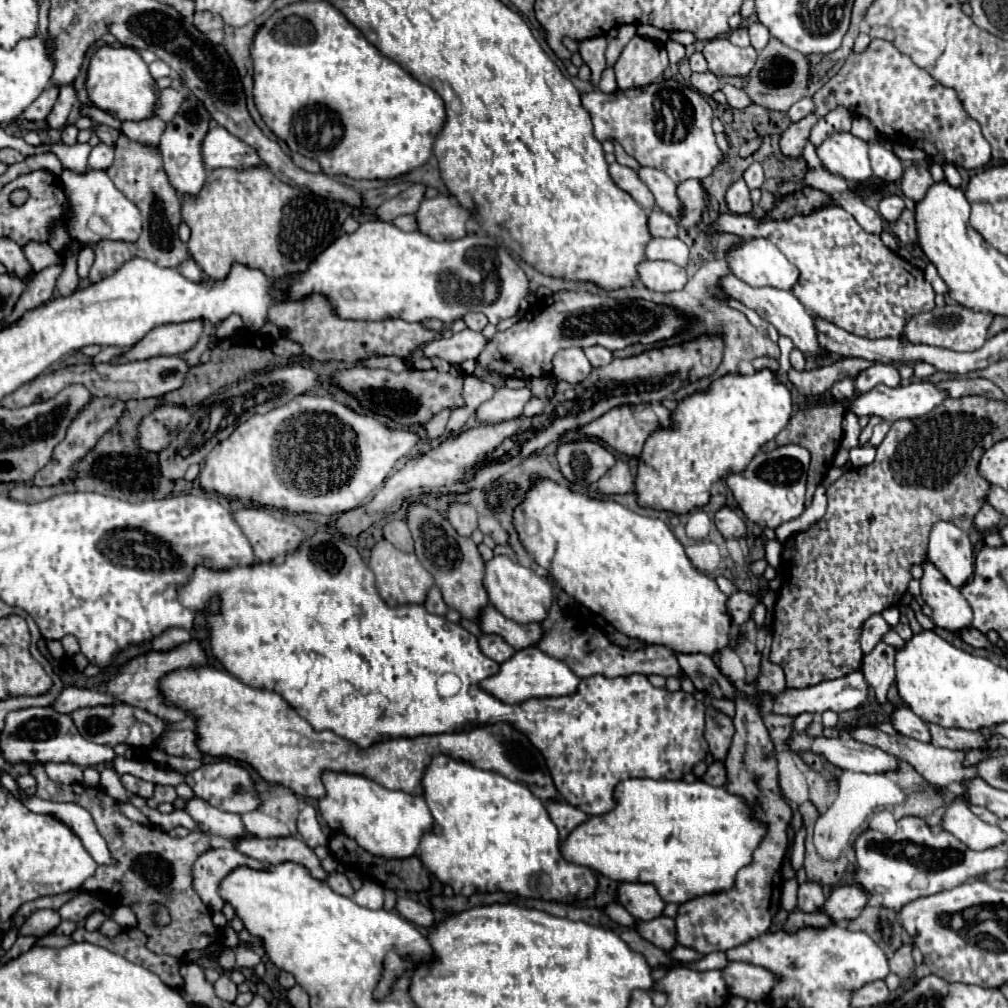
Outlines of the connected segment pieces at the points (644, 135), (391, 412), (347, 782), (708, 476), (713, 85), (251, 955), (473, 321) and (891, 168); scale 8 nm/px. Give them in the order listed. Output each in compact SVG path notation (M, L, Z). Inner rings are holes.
M661 80L653 82L651 86L639 88L639 90L615 90L611 94L603 94L601 90L593 90L589 94L581 96L581 102L585 110L591 114L595 138L599 142L605 140L617 140L627 154L631 154L641 166L663 170L673 182L685 182L689 178L707 178L721 162L723 152L717 146L711 120L713 110L709 102L691 86L683 86L677 80Z
M353 366L347 370L337 370L331 376L331 382L337 384L343 392L351 394L363 408L371 410L373 414L391 418L399 428L413 430L425 426L435 414L441 410L457 410L465 406L463 400L463 374L453 376L449 372L431 370L417 370L407 368L399 374L391 370L371 370L363 366Z
M323 772L323 784L327 788L327 796L319 800L321 816L333 830L353 838L373 856L383 856L389 860L411 858L417 854L425 832L439 834L439 826L435 824L423 796L411 796L401 790L387 790L357 774Z
M769 370L755 372L753 376L741 374L727 374L711 384L707 392L697 392L679 402L677 410L673 412L673 422L677 428L661 428L649 436L645 442L643 454L639 462L647 468L637 468L635 476L635 494L637 504L643 508L653 510L667 510L673 514L687 514L695 508L703 508L711 494L711 484L729 476L743 472L751 458L759 452L759 448L775 438L791 418L791 394L785 384L775 384L773 374Z
M701 72L701 74L691 74L691 84L701 92L701 94L713 94L715 90L719 90L721 88L721 80L715 76L715 74L711 74L711 72Z
M239 944L235 948L231 948L235 952L235 958L237 958L237 968L255 968L261 960L261 956L257 952L253 952L251 948Z
M467 314L463 320L465 320L467 328L471 328L471 330L483 330L489 324L485 314Z
M877 142L869 144L869 158L871 158L871 168L875 178L879 178L881 182L899 182L901 174L903 174L903 166L901 160L887 148L879 146Z

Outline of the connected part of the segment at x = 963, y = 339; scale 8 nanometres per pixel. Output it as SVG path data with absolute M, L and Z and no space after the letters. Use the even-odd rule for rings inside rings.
M953 304L953 306L935 306L931 312L925 314L917 314L909 320L909 324L905 326L903 338L909 342L921 342L921 344L931 344L931 346L943 346L949 350L957 350L957 352L971 352L977 350L985 344L987 340L987 328L993 320L993 314L987 312L973 312L961 304Z

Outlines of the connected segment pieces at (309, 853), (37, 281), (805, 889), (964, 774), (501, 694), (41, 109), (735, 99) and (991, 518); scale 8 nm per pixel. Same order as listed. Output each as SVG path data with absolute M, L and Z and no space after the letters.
M247 836L237 840L235 848L265 864L295 862L305 866L313 878L323 880L327 876L327 872L321 868L321 860L313 854L313 850L301 838L295 838L295 836L289 836L289 838Z
M63 262L37 272L35 278L31 282L27 282L27 290L23 292L23 298L19 298L19 302L15 304L15 314L11 314L11 318L7 318L7 322L3 322L3 326L17 322L27 310L35 310L37 306L45 304L53 296L55 282L61 272L63 272Z
M807 882L807 884L799 886L799 904L797 904L799 910L803 910L803 912L819 912L823 902L825 902L825 896L823 896L823 890L821 890L819 884Z
M861 726L861 728L853 728L851 730L851 736L859 742L867 742L871 746L877 746L893 756L897 756L899 760L903 762L909 762L929 784L935 784L939 788L945 788L953 782L967 782L971 778L977 778L977 764L975 766L965 766L965 750L947 750L947 748L937 748L937 746L931 746L931 744L923 744L915 738L907 738L903 734L897 734L897 736L889 736L877 728L871 728L871 726Z
M525 648L525 650L517 650L513 658L509 658L507 662L501 664L501 670L487 678L485 682L481 682L481 686L493 694L495 698L499 698L501 702L507 704L517 704L529 698L557 698L557 696L567 696L567 694L575 694L577 686L579 686L581 678L569 670L569 666L565 662L559 662L557 658L551 658L547 654L543 654L539 648Z
M49 86L25 112L23 112L23 118L25 120L45 120L57 100L57 94L59 94L59 88L57 86Z
M727 84L727 86L723 86L723 92L725 92L731 108L747 108L751 104L751 98L747 98L745 90L741 90L741 88L735 88L735 86Z
M985 504L985 506L979 510L979 514L975 516L975 528L977 528L979 532L985 532L985 530L997 527L999 520L1001 520L1001 516L995 512L995 508L993 508L991 504Z

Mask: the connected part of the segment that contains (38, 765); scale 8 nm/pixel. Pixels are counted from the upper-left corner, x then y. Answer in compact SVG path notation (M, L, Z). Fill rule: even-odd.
M33 762L29 774L37 780L39 798L53 800L53 802L73 802L83 806L87 812L91 812L99 834L107 840L107 846L111 854L119 860L119 864L99 866L95 876L91 876L83 888L87 892L95 892L105 904L133 908L139 920L139 928L149 936L147 940L149 950L157 954L171 954L175 958L181 958L189 950L203 950L213 942L221 940L221 930L213 924L213 918L207 906L199 902L199 910L197 910L197 898L195 898L193 874L191 874L199 854L205 854L211 848L211 836L203 834L201 830L195 830L185 838L173 838L159 828L133 822L119 812L119 808L115 806L115 800L107 796L103 788L97 790L97 788L83 786L83 790L79 790L77 794L73 786L65 788L59 782L51 782L45 774L43 762ZM157 906L165 906L169 910L171 922L167 926L155 926Z

